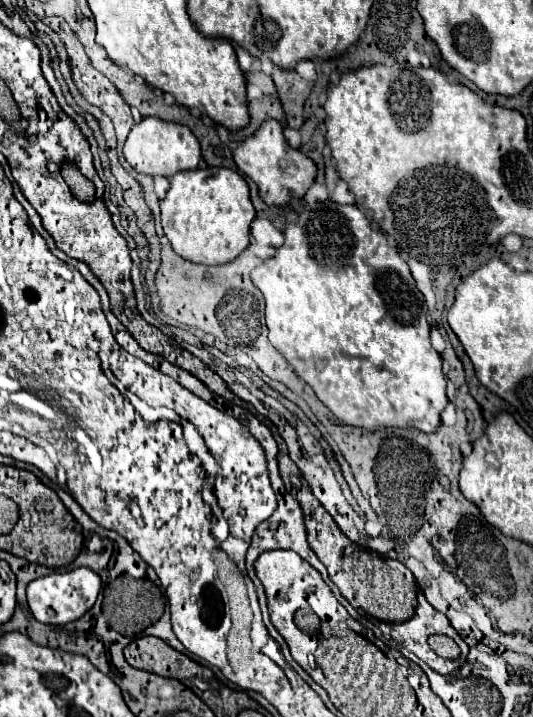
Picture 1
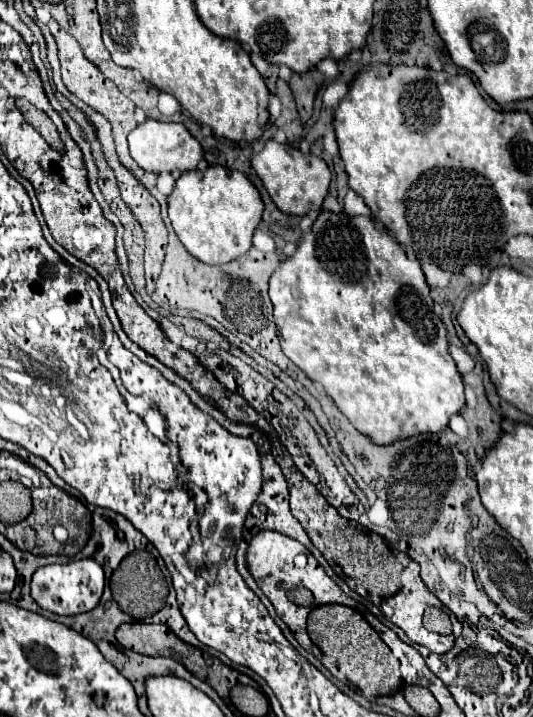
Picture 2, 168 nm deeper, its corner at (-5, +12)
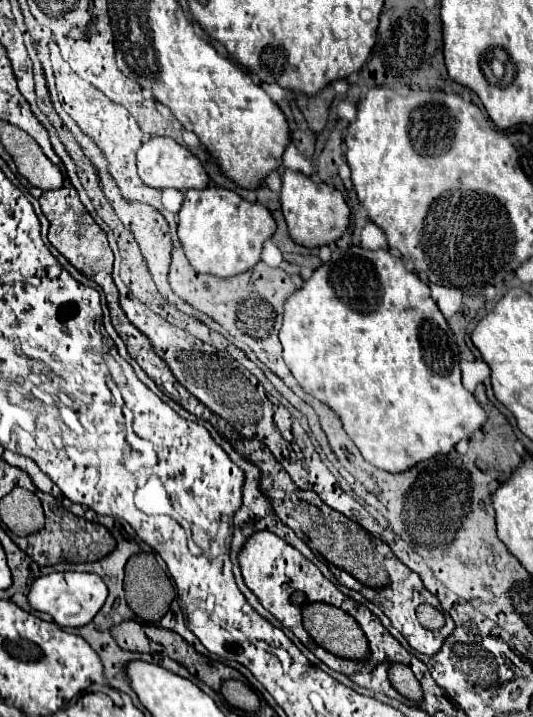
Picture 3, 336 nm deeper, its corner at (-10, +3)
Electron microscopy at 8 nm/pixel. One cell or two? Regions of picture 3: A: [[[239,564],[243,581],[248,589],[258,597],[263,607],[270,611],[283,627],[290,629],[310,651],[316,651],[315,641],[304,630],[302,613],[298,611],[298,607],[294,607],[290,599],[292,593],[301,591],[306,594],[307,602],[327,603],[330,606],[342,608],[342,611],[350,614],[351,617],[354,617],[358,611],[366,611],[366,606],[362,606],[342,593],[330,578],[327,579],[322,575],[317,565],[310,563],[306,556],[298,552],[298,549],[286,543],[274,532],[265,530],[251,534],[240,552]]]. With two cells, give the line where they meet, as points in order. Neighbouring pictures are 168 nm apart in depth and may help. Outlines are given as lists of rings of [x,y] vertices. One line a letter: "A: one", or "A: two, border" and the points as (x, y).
A: one

